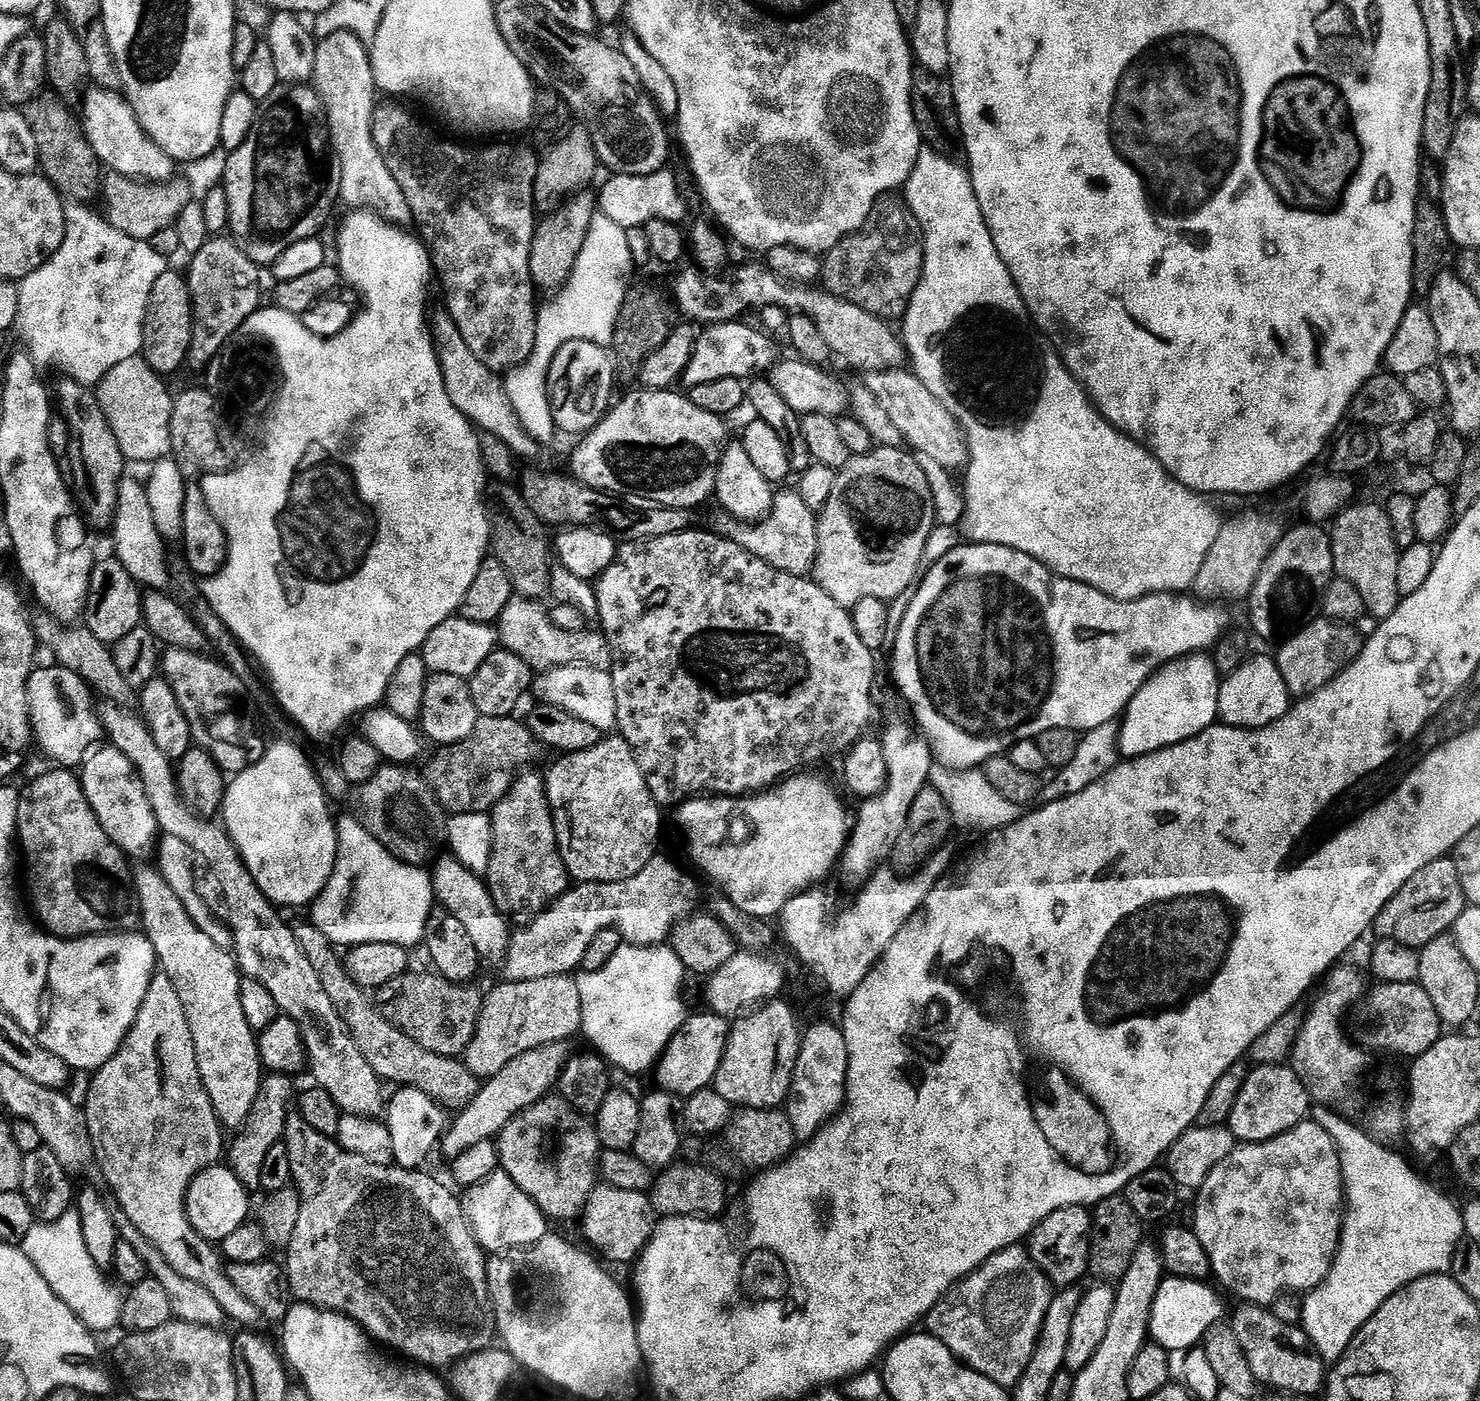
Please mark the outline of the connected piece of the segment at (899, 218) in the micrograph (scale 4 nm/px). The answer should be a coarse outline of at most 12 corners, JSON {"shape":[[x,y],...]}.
{"shape":[[900,194],[822,260],[830,294],[907,314],[924,232]]}

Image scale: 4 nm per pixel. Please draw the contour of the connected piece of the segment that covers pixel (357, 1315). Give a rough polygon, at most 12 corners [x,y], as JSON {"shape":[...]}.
{"shape":[[289,1116],[299,1303],[428,1370],[493,1347],[489,1257],[424,1170]]}

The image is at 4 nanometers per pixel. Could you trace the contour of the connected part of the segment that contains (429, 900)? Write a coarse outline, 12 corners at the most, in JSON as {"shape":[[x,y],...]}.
{"shape":[[355,815],[311,923],[341,949],[415,949],[432,877]]}

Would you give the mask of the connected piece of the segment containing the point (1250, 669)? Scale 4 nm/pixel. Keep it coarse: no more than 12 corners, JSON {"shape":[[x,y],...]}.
{"shape":[[1271,655],[1221,679],[1219,719],[1265,728],[1289,707]]}

